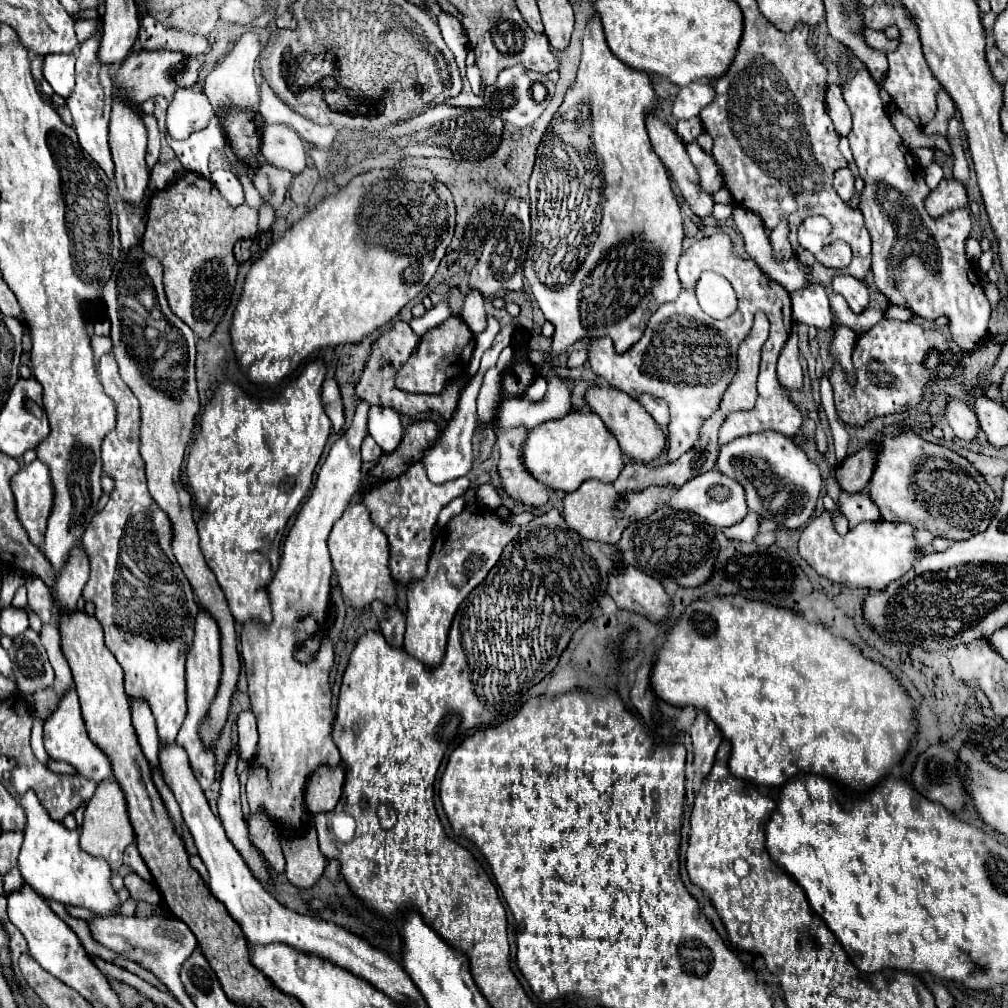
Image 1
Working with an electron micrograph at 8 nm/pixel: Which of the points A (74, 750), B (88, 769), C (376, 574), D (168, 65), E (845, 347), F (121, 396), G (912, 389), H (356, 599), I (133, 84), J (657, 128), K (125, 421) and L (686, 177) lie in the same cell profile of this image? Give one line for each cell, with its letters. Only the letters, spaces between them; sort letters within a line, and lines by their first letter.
A B
C H
D I
E
F K
G
J L

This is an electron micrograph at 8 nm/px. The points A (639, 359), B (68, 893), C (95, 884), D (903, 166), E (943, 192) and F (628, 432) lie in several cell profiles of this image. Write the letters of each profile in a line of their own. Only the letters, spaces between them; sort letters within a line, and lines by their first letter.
A
B C
D
E
F

